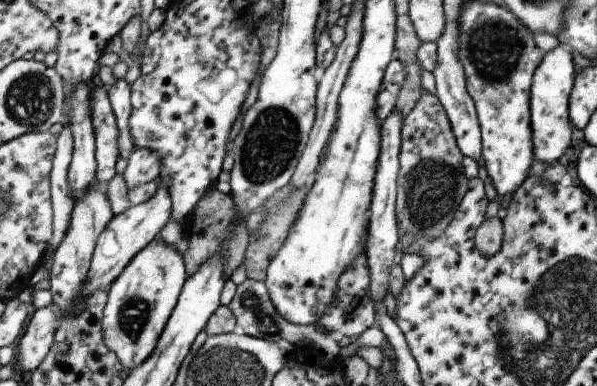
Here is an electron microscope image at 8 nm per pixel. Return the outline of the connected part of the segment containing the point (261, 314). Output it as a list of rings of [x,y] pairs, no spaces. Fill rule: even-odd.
[[[247,277],[242,284],[237,286],[229,306],[238,321],[237,331],[243,334],[250,334],[253,337],[262,338],[267,341],[278,342],[279,340],[285,340],[296,345],[301,339],[309,338],[314,348],[323,351],[330,358],[336,359],[340,357],[341,347],[337,344],[337,336],[329,333],[319,333],[315,324],[299,325],[287,321],[277,311],[265,282]]]

